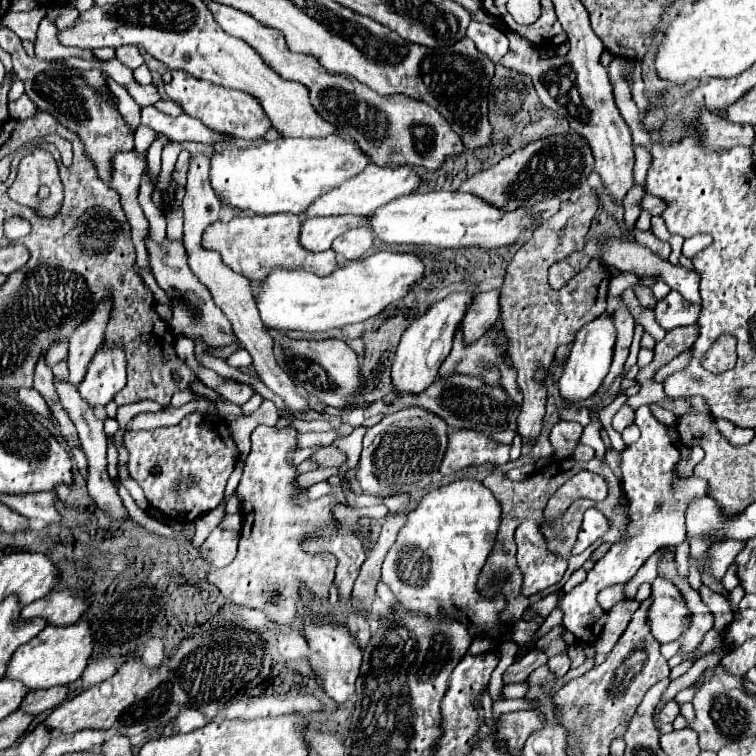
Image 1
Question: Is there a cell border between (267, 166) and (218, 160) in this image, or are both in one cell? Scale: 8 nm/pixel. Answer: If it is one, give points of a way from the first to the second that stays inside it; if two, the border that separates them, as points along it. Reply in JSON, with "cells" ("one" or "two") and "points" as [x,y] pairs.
{"cells":"one","points":[[263,173]]}

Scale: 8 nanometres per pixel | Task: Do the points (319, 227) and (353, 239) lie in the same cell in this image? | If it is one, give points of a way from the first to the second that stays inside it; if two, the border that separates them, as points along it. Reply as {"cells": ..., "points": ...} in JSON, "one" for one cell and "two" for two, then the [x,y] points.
{"cells":"two","points":[[331,249],[334,240],[338,238],[338,236],[345,234],[348,230],[362,227],[364,224]]}

